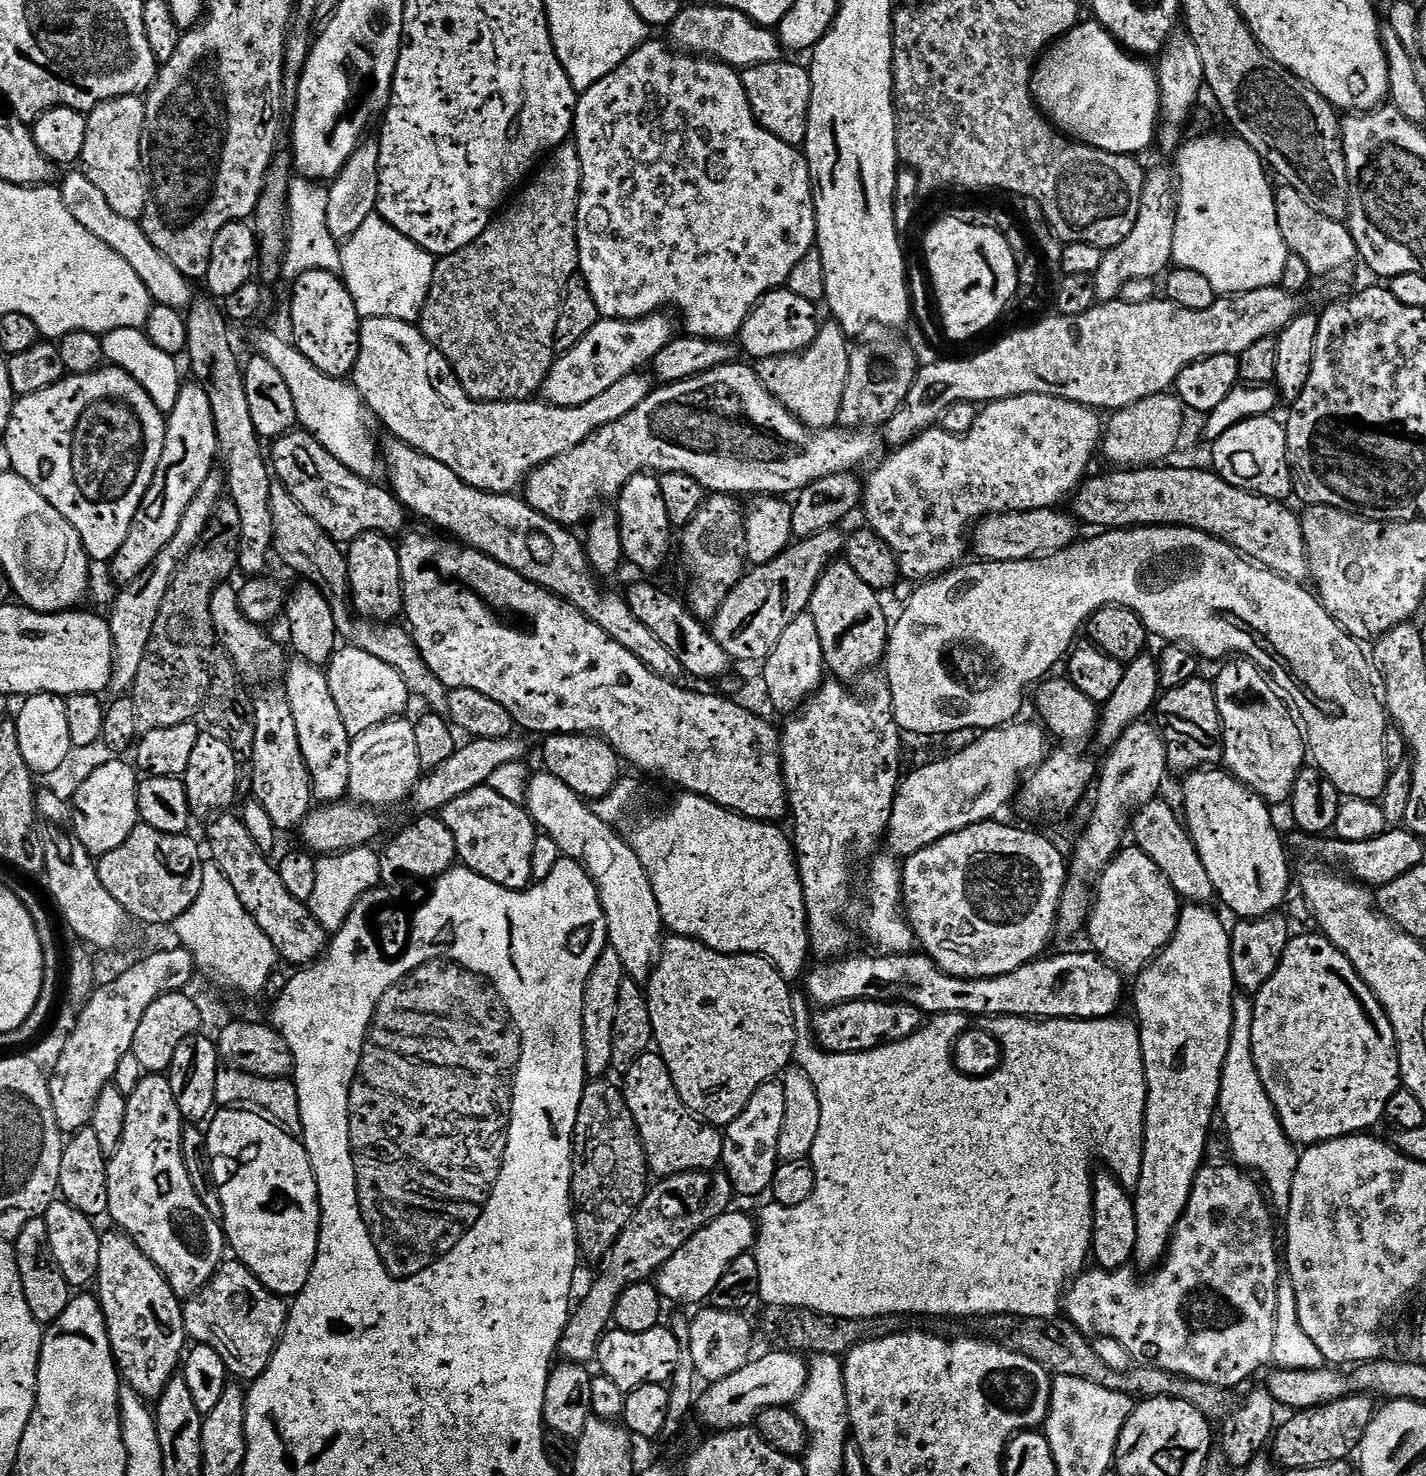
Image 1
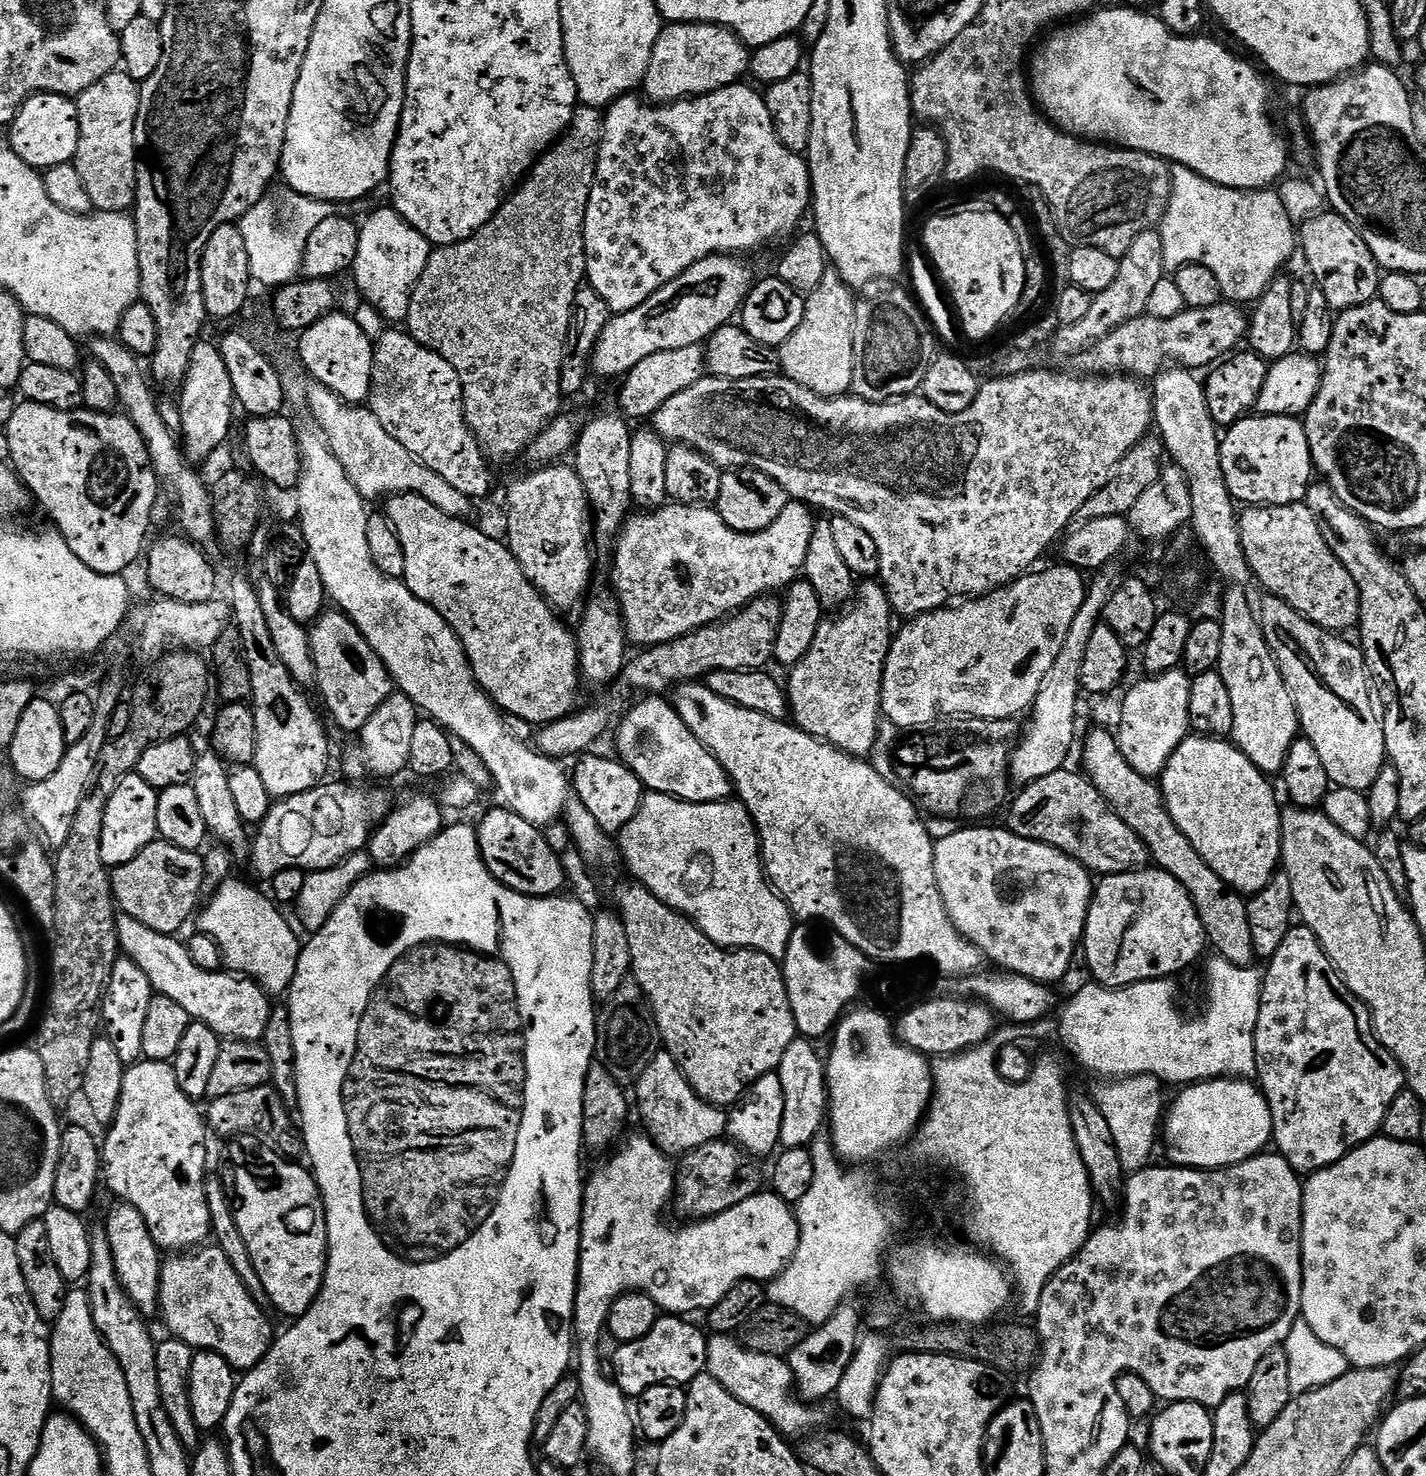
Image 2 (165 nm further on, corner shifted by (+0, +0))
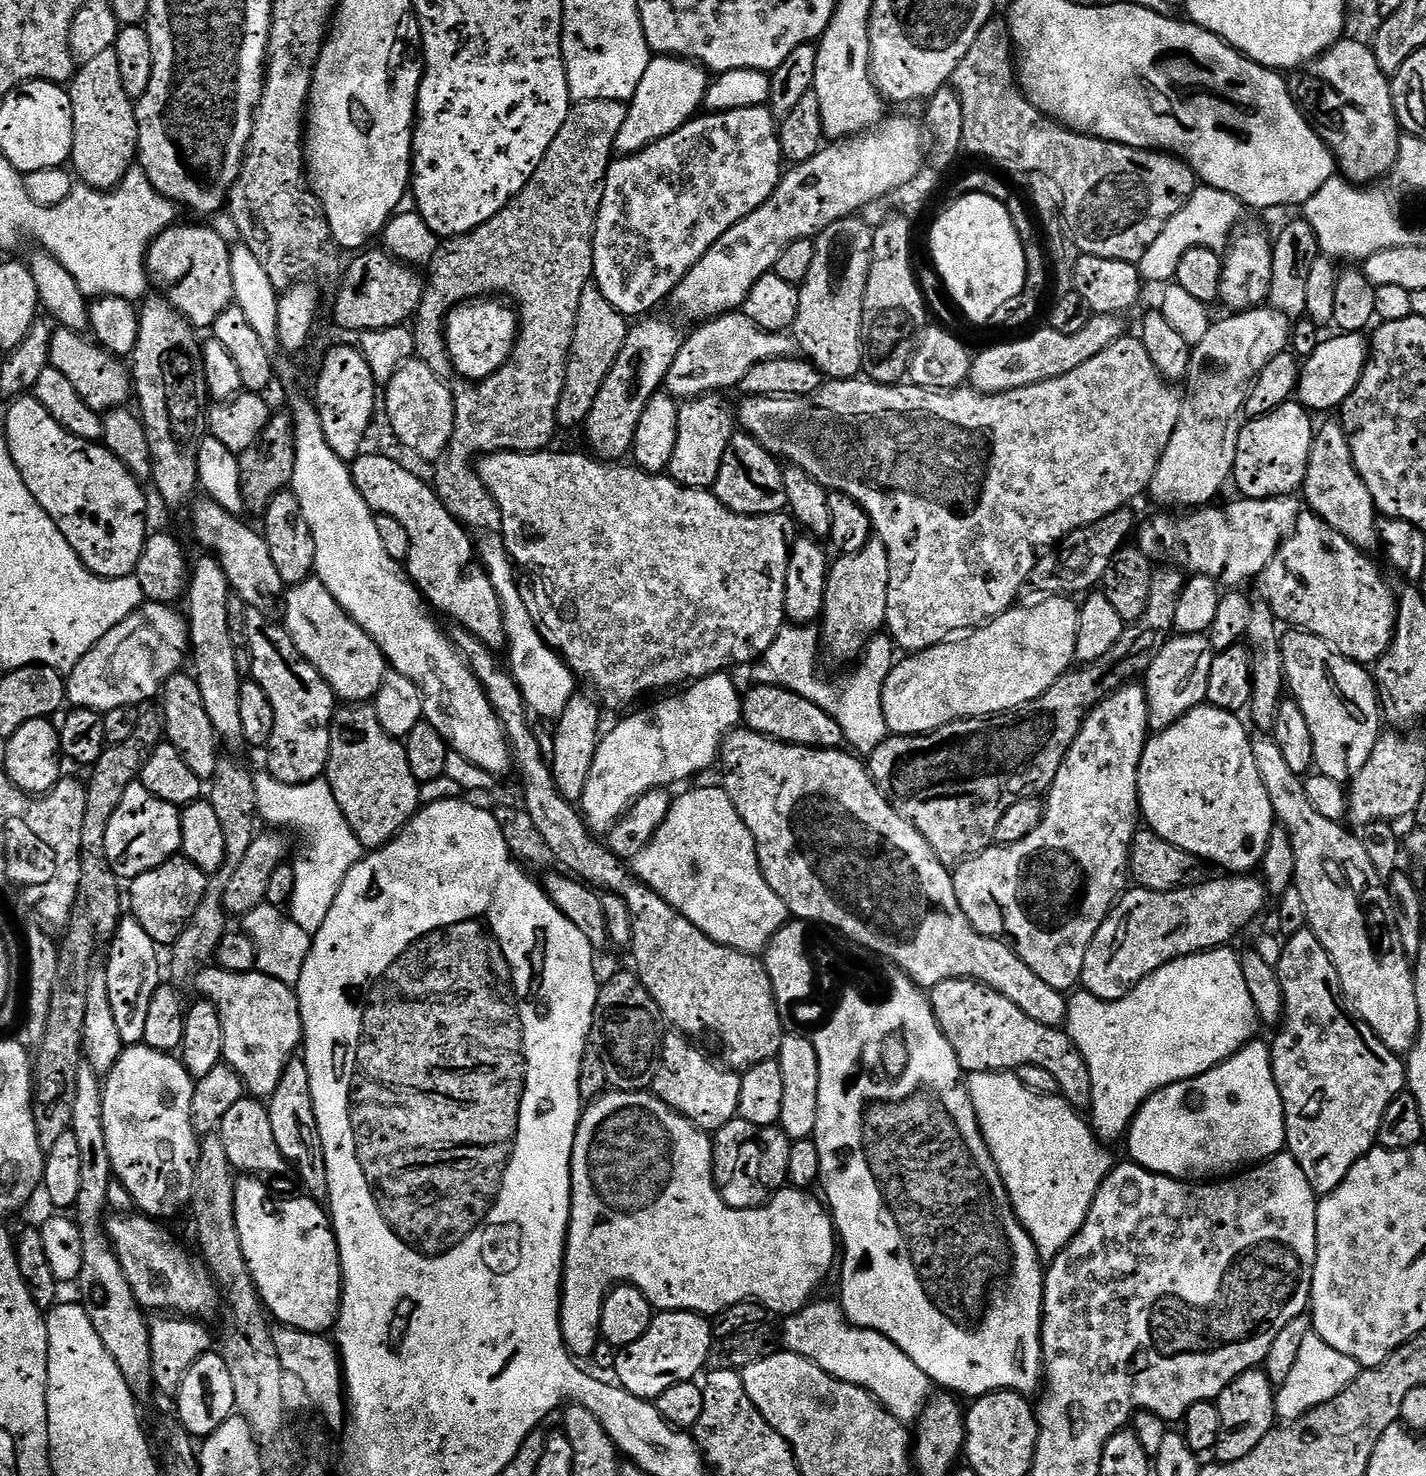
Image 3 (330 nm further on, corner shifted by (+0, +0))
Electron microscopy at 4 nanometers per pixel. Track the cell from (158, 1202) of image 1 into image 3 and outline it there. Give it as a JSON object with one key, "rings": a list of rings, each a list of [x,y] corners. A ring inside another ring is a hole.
{"rings":[[[143,1043],[125,1047],[108,1075],[103,1077],[102,1083],[102,1126],[106,1130],[106,1150],[110,1150],[113,1177],[126,1186],[133,1205],[143,1215],[149,1218],[174,1215],[180,1204],[168,1199],[179,1188],[191,1189],[192,1180],[196,1176],[198,1137],[190,1122],[190,1102],[196,1089],[192,1075],[175,1055],[159,1052]]]}

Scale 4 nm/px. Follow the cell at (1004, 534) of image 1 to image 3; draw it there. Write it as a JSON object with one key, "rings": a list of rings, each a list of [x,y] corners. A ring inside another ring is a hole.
{"rings":[[[1295,495],[1265,500],[1236,498],[1225,508],[1216,507],[1205,506],[1180,514],[1184,516],[1152,516],[1135,529],[1135,547],[1153,562],[1167,562],[1185,573],[1208,576],[1217,582],[1225,576],[1232,583],[1229,585],[1244,586],[1255,576],[1263,577],[1266,566],[1294,530],[1302,511],[1301,501]]]}

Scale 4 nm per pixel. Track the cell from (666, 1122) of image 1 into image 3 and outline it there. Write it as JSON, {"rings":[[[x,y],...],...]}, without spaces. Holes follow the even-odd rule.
{"rings":[[[672,1030],[665,1035],[650,1091],[703,1132],[715,1134],[722,1126],[726,1126],[726,1122],[737,1119],[738,1094],[742,1094],[741,1073],[719,1063],[716,1065],[710,1057],[704,1056],[702,1049],[695,1048],[691,1043],[695,1044],[682,1032]]]}

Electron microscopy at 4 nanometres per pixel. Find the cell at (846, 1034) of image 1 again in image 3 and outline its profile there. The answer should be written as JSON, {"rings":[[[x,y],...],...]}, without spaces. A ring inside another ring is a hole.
{"rings":[[[947,980],[930,989],[932,1013],[965,1073],[1003,1072],[1022,1066],[1042,1066],[1054,1078],[1063,1096],[1073,1108],[1088,1110],[1092,1107],[1090,1066],[1074,1046],[1063,1027],[1051,1028],[1034,1022],[1010,998],[1002,998],[998,990],[978,983],[977,980]]]}

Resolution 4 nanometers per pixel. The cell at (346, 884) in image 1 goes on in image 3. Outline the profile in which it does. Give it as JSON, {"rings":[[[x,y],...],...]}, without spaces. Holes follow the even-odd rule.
{"rings":[[[267,770],[257,771],[254,779],[259,819],[263,823],[265,820],[273,829],[289,828],[304,835],[305,848],[292,864],[294,890],[290,915],[298,926],[302,926],[302,930],[314,934],[322,930],[322,922],[326,922],[326,914],[330,914],[330,906],[334,906],[334,898],[338,898],[338,890],[346,874],[365,855],[366,849],[350,830],[327,779],[311,780],[305,784],[283,784]]]}

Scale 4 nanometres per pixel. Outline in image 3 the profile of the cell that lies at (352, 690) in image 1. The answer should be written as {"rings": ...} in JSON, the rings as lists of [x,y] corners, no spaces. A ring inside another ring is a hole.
{"rings":[[[309,578],[291,585],[283,597],[282,608],[283,604],[282,624],[287,628],[289,638],[298,654],[302,654],[302,658],[322,674],[337,701],[348,706],[375,701],[384,675],[390,671],[388,661],[370,634],[366,634],[366,630],[362,630],[362,626],[358,626],[358,622],[354,622],[338,602],[334,602],[334,594],[330,594],[320,580]]]}

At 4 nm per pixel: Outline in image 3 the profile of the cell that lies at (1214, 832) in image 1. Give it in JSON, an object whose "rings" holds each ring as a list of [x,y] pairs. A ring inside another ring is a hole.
{"rings":[[[1205,702],[1174,722],[1174,726],[1155,733],[1144,748],[1138,768],[1140,815],[1150,831],[1194,854],[1201,862],[1217,864],[1224,868],[1220,870],[1232,874],[1259,869],[1274,827],[1270,794],[1266,794],[1254,763],[1252,736],[1240,719],[1235,712],[1218,710]]]}

